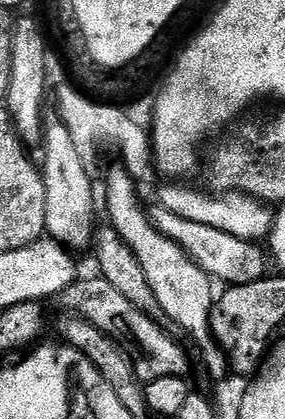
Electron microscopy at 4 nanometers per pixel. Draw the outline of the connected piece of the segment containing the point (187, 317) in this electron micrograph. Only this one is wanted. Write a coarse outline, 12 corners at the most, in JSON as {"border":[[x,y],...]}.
{"border":[[122,166],[106,176],[109,227],[136,254],[166,320],[206,372],[230,361],[210,330],[215,281],[142,209]]}

